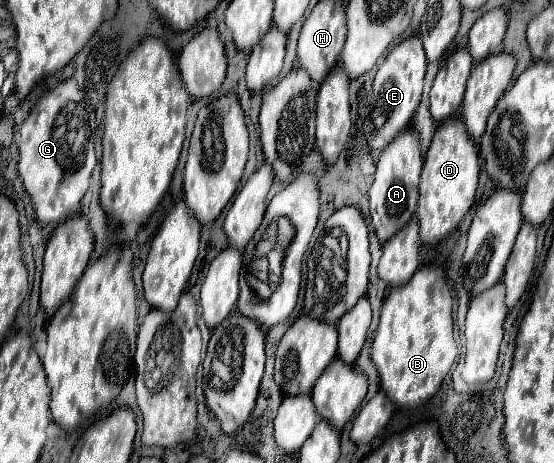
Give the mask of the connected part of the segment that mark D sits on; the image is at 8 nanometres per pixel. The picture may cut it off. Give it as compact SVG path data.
M447 118L437 128L431 146L425 154L425 166L419 184L419 236L423 244L437 244L449 232L457 228L461 218L469 212L475 200L477 180L479 180L479 156L465 124L459 118Z

